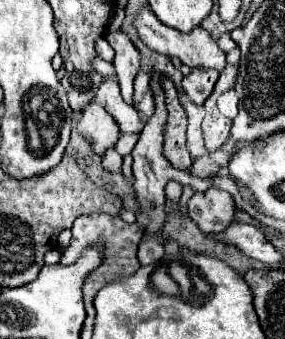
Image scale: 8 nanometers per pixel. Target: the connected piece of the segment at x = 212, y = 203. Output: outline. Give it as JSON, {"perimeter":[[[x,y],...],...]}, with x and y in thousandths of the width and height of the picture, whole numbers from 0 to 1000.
{"perimeter":[[[733,558],[712,569],[677,569],[656,593],[663,640],[719,687],[782,687],[825,658],[825,599],[811,569],[775,558]]]}

